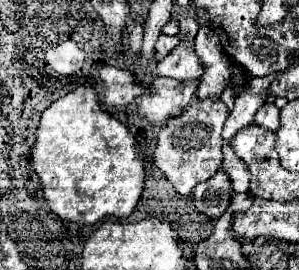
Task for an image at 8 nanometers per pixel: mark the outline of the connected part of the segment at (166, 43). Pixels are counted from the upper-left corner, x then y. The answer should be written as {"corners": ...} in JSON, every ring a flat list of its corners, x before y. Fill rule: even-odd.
{"corners":[[161,35,157,39,157,45,155,45,155,59,157,61,163,61,175,47,179,45,177,37,171,37,171,35]]}

